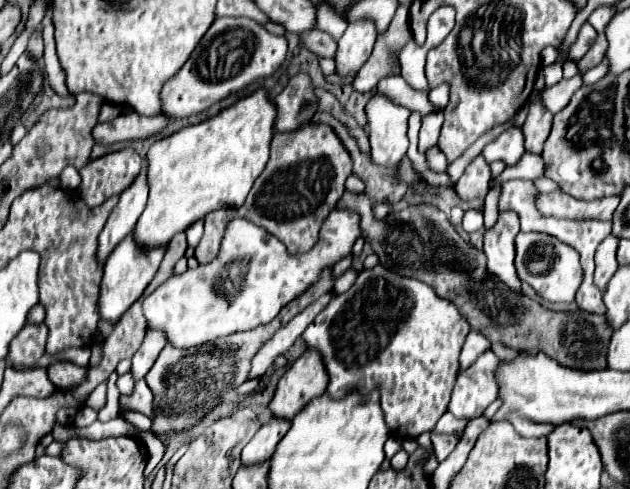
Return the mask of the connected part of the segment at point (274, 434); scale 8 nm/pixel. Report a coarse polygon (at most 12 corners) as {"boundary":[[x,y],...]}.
{"boundary":[[269,419],[241,451],[241,465],[265,463],[289,429]]}

